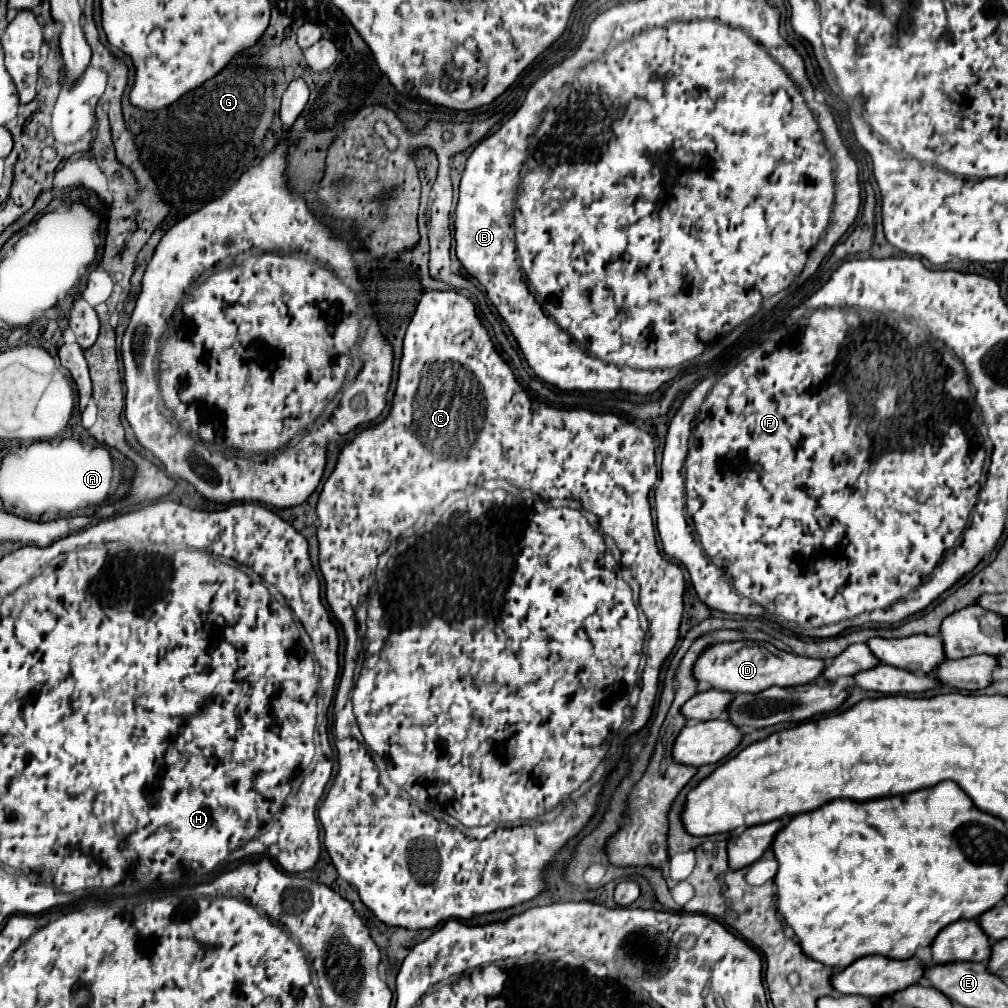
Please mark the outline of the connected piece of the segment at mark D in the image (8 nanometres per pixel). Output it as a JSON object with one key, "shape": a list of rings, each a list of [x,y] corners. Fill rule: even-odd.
{"shape":[[[738,642],[738,644],[716,644],[712,648],[708,648],[696,662],[694,666],[694,676],[700,682],[710,684],[712,688],[720,688],[720,690],[728,690],[728,692],[752,692],[758,694],[764,688],[770,686],[780,686],[780,688],[790,688],[796,684],[808,684],[814,682],[822,676],[826,664],[822,660],[814,660],[814,658],[804,658],[798,654],[788,654],[782,650],[770,650],[758,644],[746,644],[746,642]]]}

